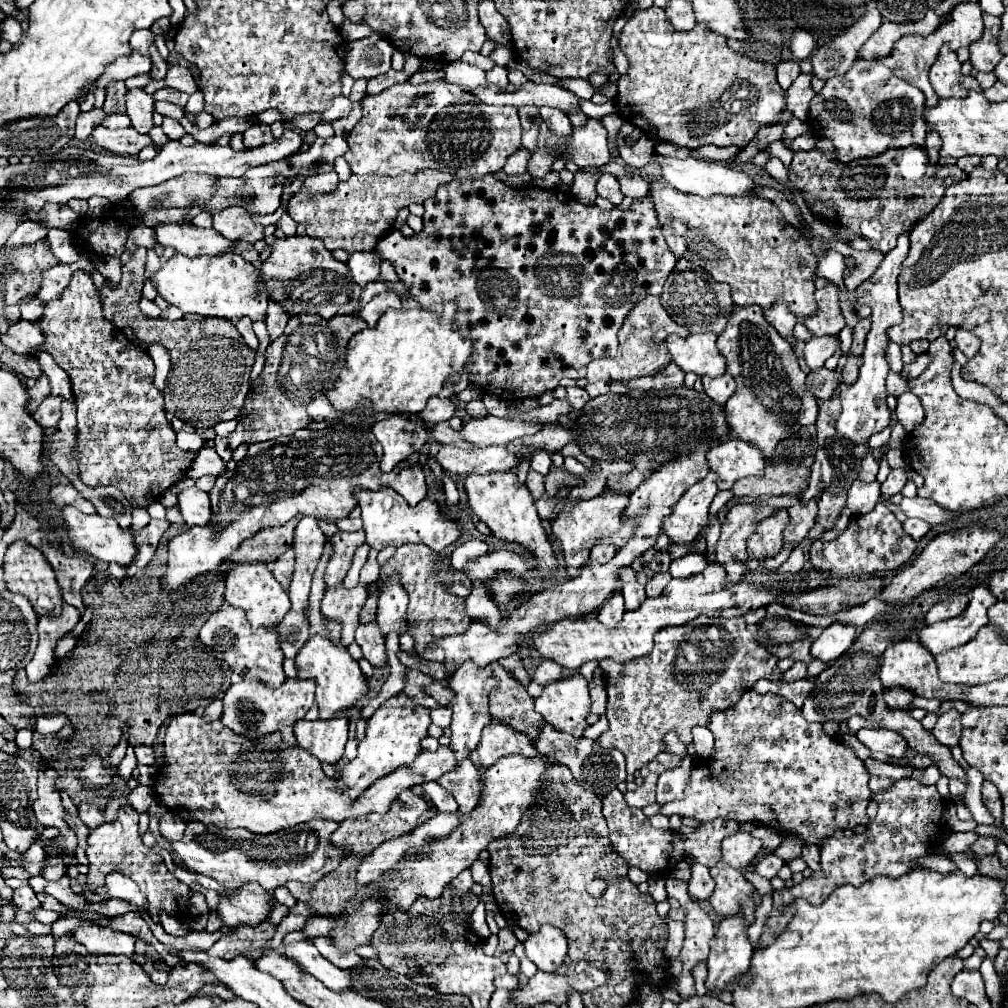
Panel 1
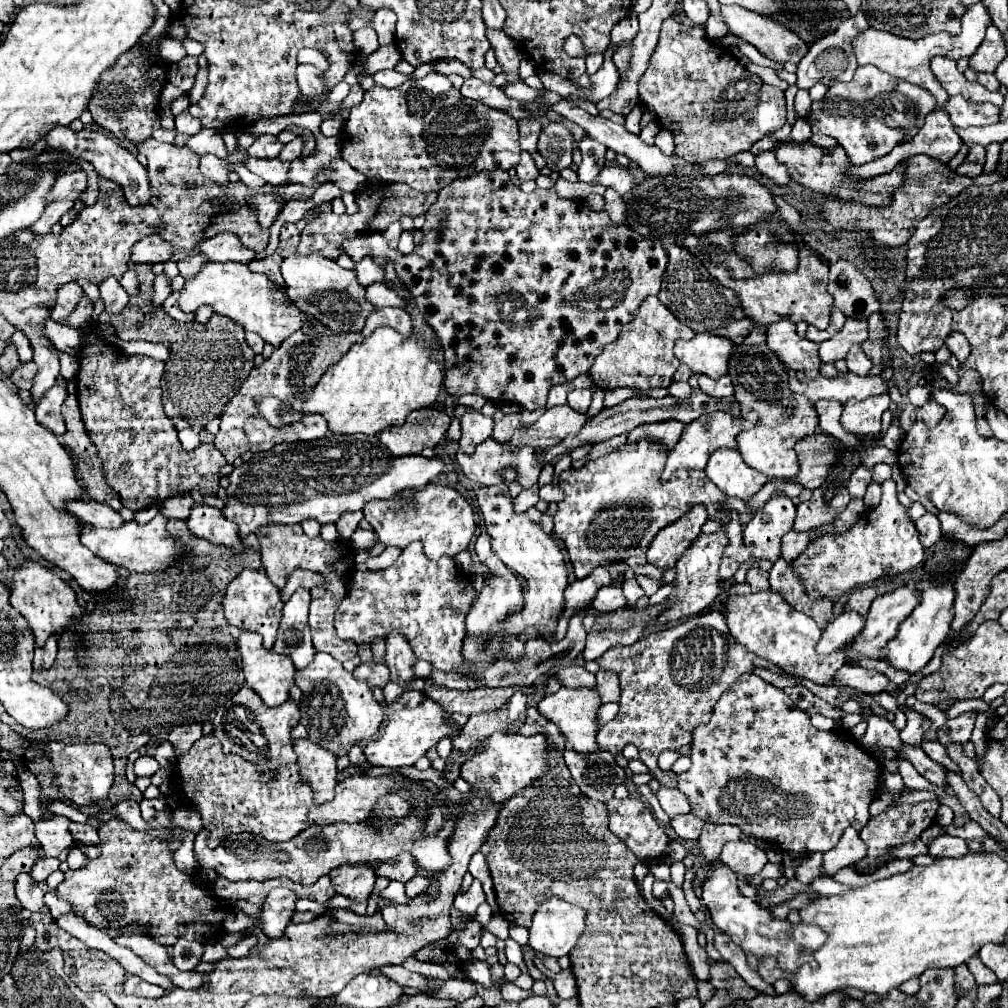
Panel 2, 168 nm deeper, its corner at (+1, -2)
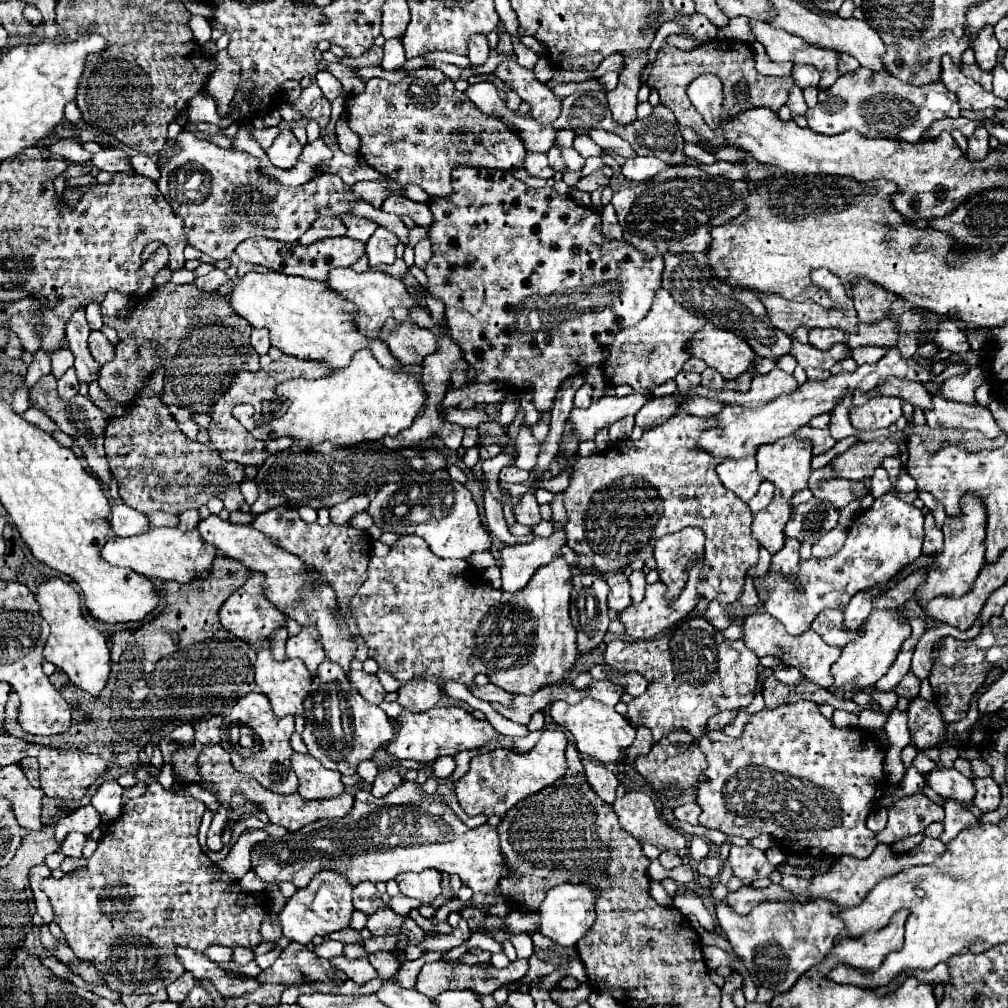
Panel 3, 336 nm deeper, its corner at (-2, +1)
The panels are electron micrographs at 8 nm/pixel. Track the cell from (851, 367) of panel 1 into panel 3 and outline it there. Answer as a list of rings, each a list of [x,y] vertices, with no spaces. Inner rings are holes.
[[[858,347],[856,351],[852,351],[852,357],[856,361],[856,365],[864,365],[864,363],[876,363],[878,359],[882,359],[886,355],[886,347]]]

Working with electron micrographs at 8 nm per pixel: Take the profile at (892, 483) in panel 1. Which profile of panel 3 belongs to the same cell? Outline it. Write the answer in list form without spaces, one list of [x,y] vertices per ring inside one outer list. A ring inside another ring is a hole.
[[[892,493],[882,495],[872,503],[870,509],[862,511],[860,517],[852,521],[848,539],[838,553],[826,559],[810,557],[806,561],[800,561],[796,583],[788,581],[782,573],[776,571],[766,571],[764,575],[756,577],[756,585],[766,591],[764,609],[772,617],[776,617],[788,633],[804,633],[808,629],[808,623],[822,609],[844,609],[858,591],[888,583],[906,565],[914,563],[922,553],[922,525],[924,515],[918,507],[908,505]],[[798,587],[802,587],[802,591]]]

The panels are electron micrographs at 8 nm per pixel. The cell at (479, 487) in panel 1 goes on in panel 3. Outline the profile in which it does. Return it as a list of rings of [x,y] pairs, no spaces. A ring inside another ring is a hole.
[[[402,535],[390,547],[390,553],[386,557],[372,557],[370,559],[368,579],[362,583],[362,587],[358,589],[358,593],[350,601],[350,615],[354,617],[354,621],[358,625],[358,631],[360,631],[360,635],[364,637],[364,641],[368,645],[368,657],[370,659],[374,659],[380,667],[388,669],[402,683],[408,681],[410,675],[424,675],[426,679],[434,679],[436,683],[438,683],[438,679],[440,681],[454,679],[458,683],[472,683],[478,673],[486,673],[486,675],[490,675],[494,685],[498,685],[504,691],[514,693],[514,695],[518,695],[518,693],[532,695],[532,691],[536,691],[536,687],[544,687],[548,683],[558,683],[566,677],[566,673],[574,665],[574,657],[576,657],[578,649],[576,649],[576,629],[574,629],[570,613],[568,613],[568,609],[570,609],[570,591],[572,591],[572,573],[570,573],[570,567],[568,567],[562,553],[556,555],[548,565],[540,567],[536,571],[534,579],[528,583],[528,587],[524,587],[524,591],[518,591],[516,595],[510,595],[510,593],[500,591],[500,589],[490,589],[486,583],[480,583],[480,579],[470,579],[470,571],[464,571],[462,567],[458,571],[446,571],[448,569],[446,563],[448,563],[446,559],[434,559],[432,551],[426,547],[426,541],[416,537],[416,535]]]

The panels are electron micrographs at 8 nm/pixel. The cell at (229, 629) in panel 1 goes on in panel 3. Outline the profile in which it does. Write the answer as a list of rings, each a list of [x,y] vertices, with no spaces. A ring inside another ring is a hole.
[[[260,649],[254,671],[260,693],[268,697],[278,717],[304,713],[302,701],[310,693],[312,675],[300,659],[274,661],[268,649]]]

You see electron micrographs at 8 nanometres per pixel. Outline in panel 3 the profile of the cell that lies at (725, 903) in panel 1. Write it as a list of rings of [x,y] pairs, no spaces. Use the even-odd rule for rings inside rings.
[[[812,899],[806,905],[798,901],[760,903],[748,915],[740,915],[724,901],[716,901],[718,923],[734,953],[744,961],[758,987],[772,987],[776,993],[788,991],[832,951],[836,937],[844,933],[844,923],[834,917],[836,911],[840,907],[828,905],[826,899]]]

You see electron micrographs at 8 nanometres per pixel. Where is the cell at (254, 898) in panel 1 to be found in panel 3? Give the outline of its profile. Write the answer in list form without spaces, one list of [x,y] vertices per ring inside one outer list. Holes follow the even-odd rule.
[[[324,869],[320,871],[308,887],[298,889],[282,907],[282,911],[278,913],[280,917],[280,925],[282,925],[282,935],[288,941],[296,941],[302,945],[308,945],[314,937],[326,937],[332,931],[340,931],[344,927],[350,925],[352,913],[354,913],[354,905],[352,905],[352,883],[348,881],[348,877],[344,873],[338,871],[330,871]]]

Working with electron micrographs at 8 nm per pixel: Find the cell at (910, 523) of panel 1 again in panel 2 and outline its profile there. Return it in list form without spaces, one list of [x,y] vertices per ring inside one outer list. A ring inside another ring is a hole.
[[[925,512],[917,522],[915,522],[917,530],[919,530],[919,538],[921,538],[921,544],[923,548],[929,548],[933,546],[939,538],[941,538],[941,522],[935,514],[931,512]]]

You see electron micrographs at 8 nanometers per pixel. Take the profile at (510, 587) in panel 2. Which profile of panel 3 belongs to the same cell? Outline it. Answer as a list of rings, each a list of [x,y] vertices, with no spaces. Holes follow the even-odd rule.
[[[554,531],[550,537],[536,537],[528,545],[504,545],[500,549],[502,591],[516,593],[526,587],[538,567],[550,563],[566,543],[564,531]]]

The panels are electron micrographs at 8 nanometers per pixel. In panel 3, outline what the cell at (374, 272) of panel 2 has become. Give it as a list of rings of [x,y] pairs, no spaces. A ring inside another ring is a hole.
[[[378,227],[374,231],[374,235],[366,243],[366,255],[368,255],[370,267],[394,263],[394,259],[396,259],[396,251],[394,251],[396,243],[398,243],[398,239],[394,237],[394,233],[390,233],[384,227]]]

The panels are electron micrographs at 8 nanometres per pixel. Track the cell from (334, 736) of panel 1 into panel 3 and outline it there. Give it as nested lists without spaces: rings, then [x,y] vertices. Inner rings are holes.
[[[294,751],[290,761],[300,781],[298,793],[302,799],[330,799],[338,797],[346,789],[340,781],[340,773],[322,767],[322,763],[312,755]]]

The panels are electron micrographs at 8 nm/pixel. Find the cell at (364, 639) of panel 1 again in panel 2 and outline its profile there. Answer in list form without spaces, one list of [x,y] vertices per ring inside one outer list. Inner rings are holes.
[[[359,664],[353,672],[353,676],[361,682],[367,682],[369,690],[373,688],[385,688],[385,684],[389,682],[389,668],[385,664]]]

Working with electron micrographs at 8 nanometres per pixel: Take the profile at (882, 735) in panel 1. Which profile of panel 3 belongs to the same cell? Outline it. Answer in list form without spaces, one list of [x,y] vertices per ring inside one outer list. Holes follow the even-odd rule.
[[[936,765],[928,775],[926,775],[928,787],[932,787],[938,795],[954,801],[968,801],[972,803],[974,799],[974,783],[956,771],[954,767],[940,767]]]

